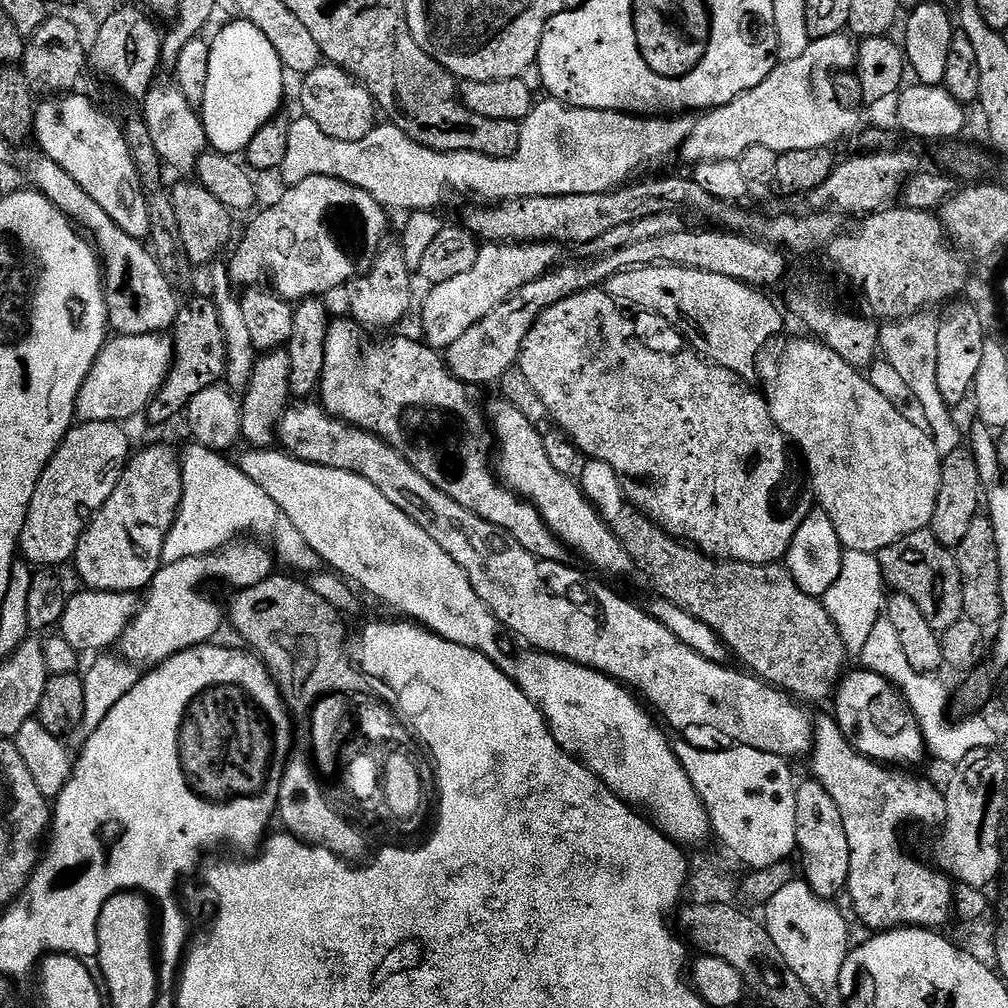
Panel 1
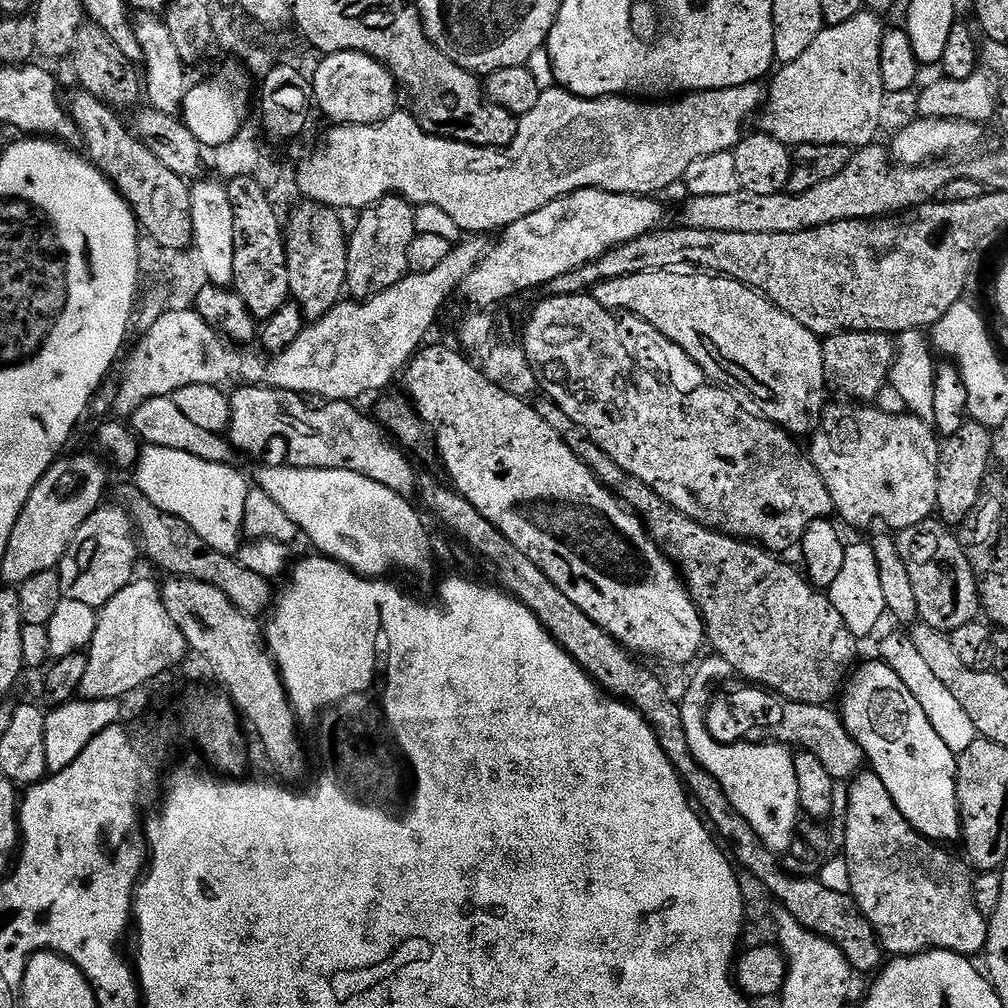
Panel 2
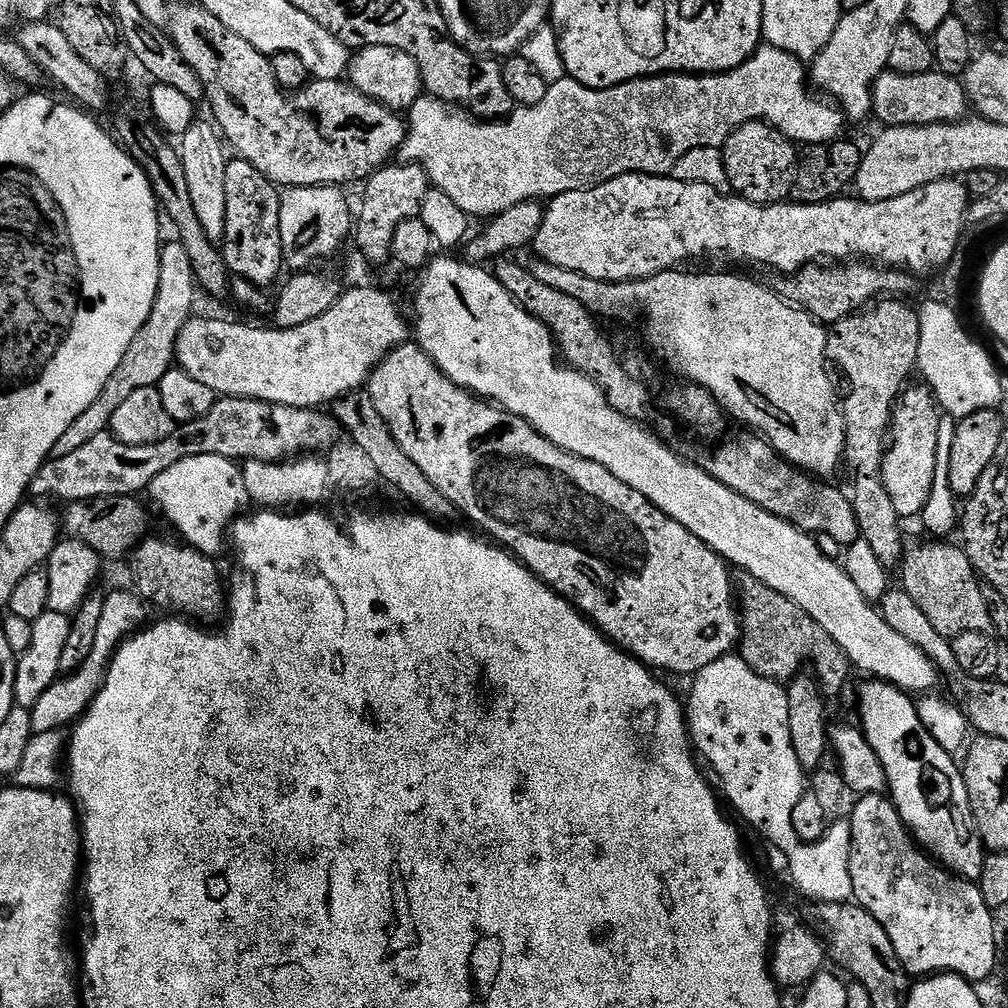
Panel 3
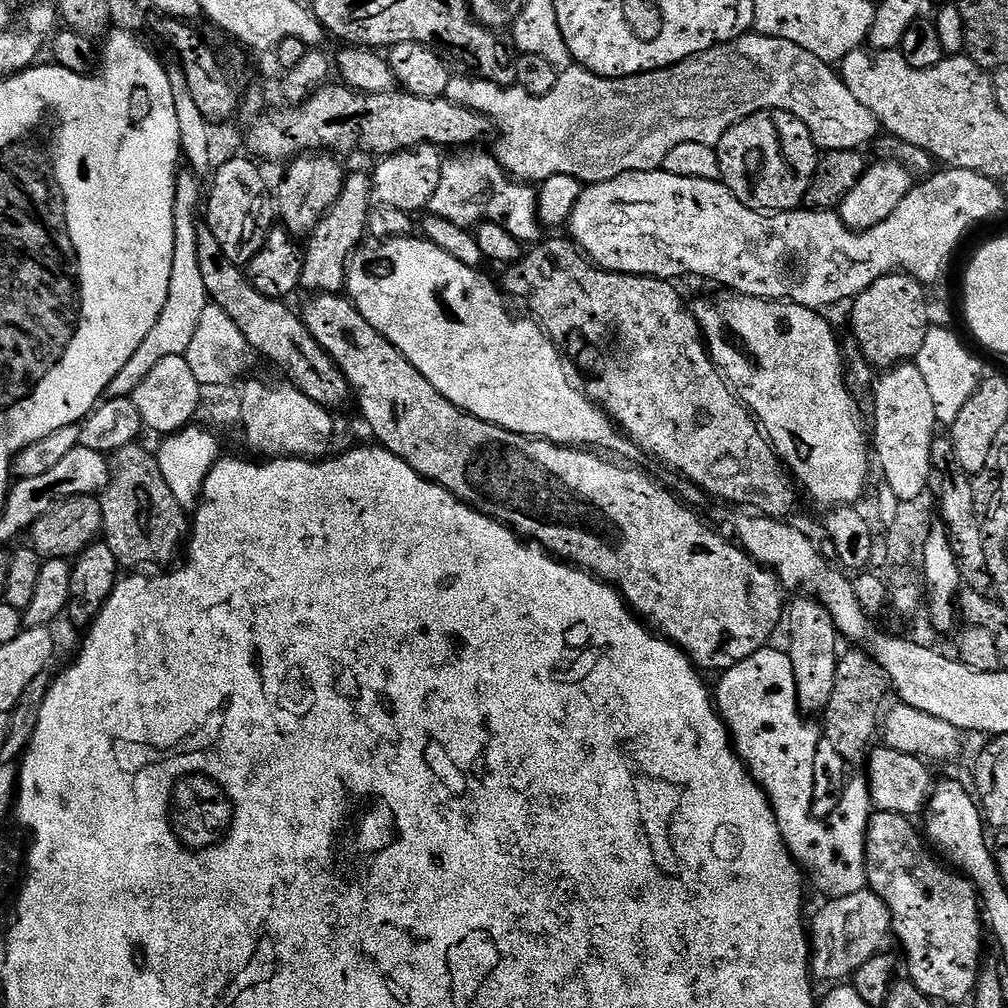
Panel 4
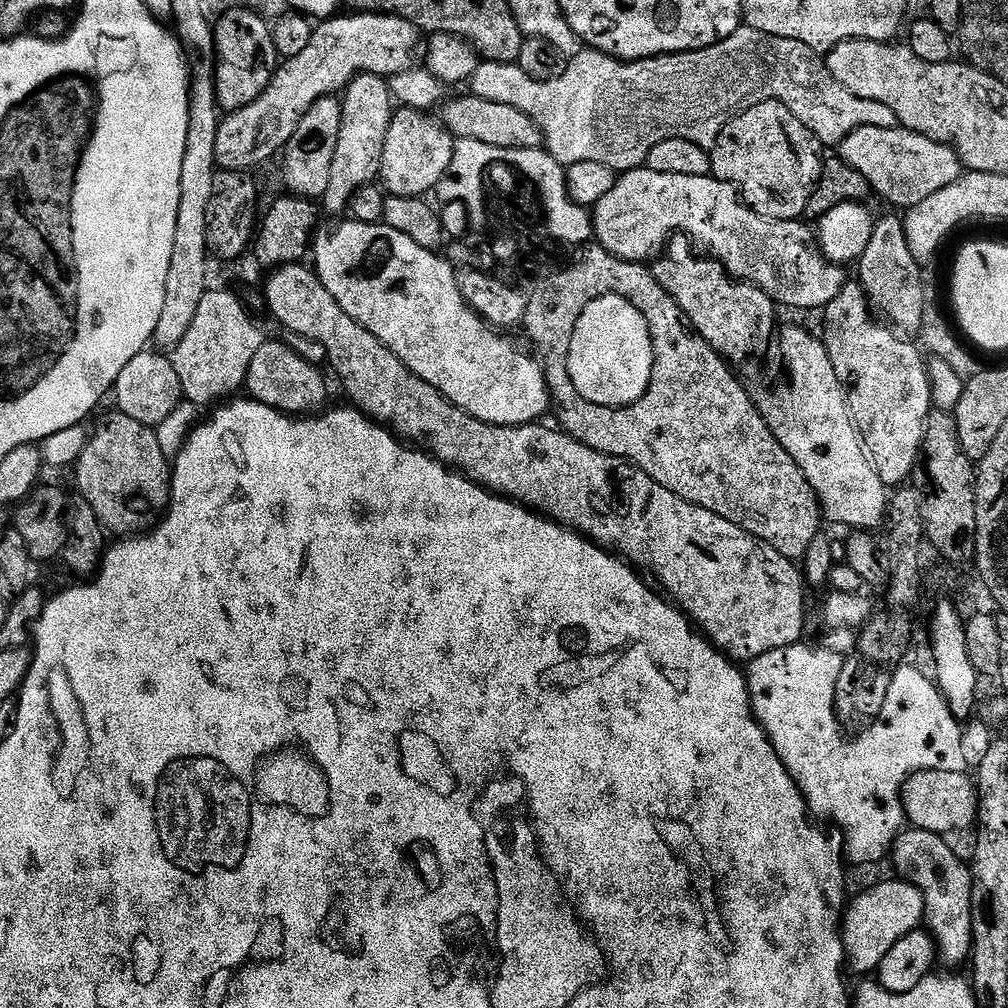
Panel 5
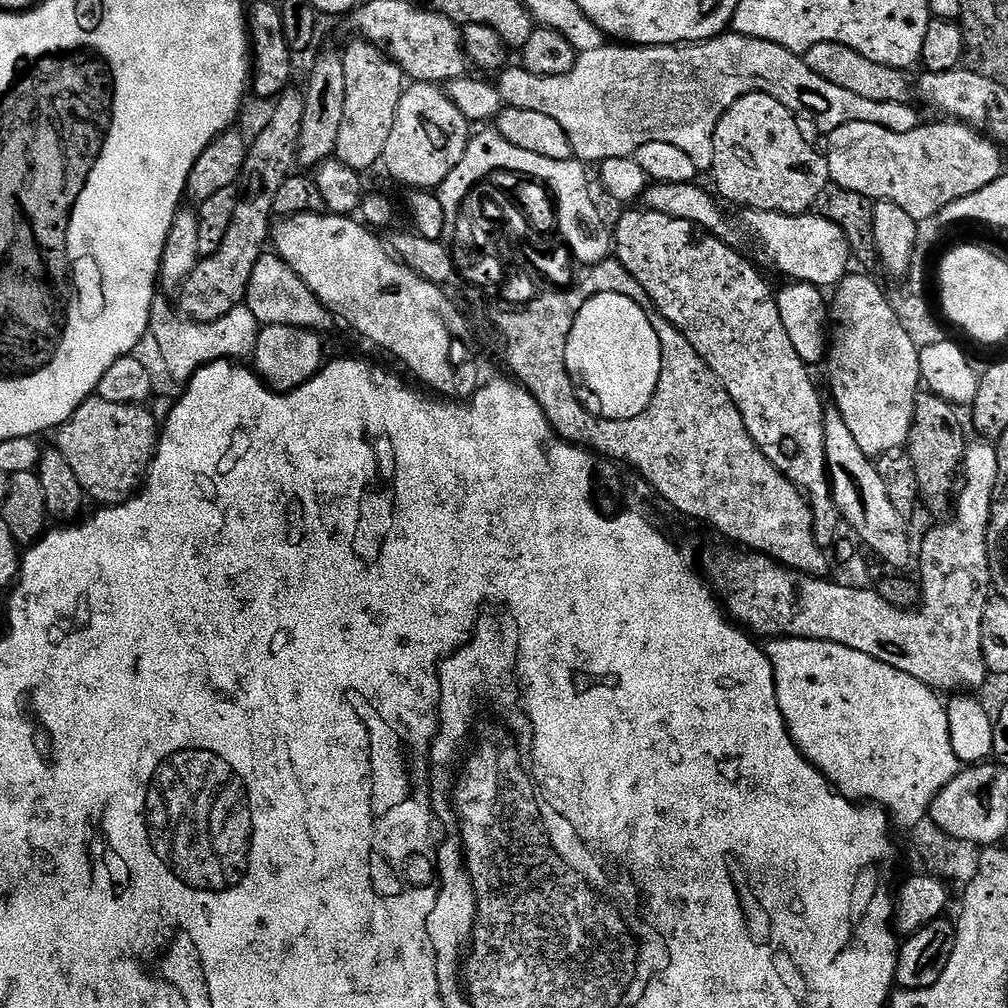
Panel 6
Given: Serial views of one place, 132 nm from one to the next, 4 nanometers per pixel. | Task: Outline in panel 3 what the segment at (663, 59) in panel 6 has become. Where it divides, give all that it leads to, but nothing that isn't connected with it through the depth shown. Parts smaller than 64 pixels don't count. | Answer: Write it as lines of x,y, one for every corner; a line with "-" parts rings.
761,46
756,49
756,53
749,60
742,62
742,66
738,66
729,72
646,76
642,80
631,80
625,84
620,84
617,88
587,88
574,79
566,78
557,84
549,84
546,98
542,98
542,102
538,102
538,106
530,106
529,108
517,107
516,111
507,120
494,120
491,122
477,120
475,116
455,106
443,104
441,100
433,100
431,96
424,94
421,95
418,102
414,102
412,108
407,109
406,135
404,145
400,148
398,156
401,161
420,165
425,174
428,175
429,185
442,190
442,194
446,194
446,198
450,198
450,202
454,202
454,206
458,206
458,210
462,210
467,216
470,218
476,218
476,216
491,218
527,200
544,202
551,197
561,196
567,192
593,188
595,184
605,184
608,180
613,180
626,174
637,172
639,176
667,176
672,173
678,158
682,158
682,154
690,154
690,150
698,150
699,148
723,149
724,144
730,138
730,134
734,134
742,126
753,122
771,124
772,127
778,128
780,133
787,140
792,141
793,144
807,146
810,144
828,144
831,140
841,139
845,135
844,124
846,125
846,117
831,99
817,94
810,87
810,72
806,67
805,61
799,60
797,56
786,54
786,50

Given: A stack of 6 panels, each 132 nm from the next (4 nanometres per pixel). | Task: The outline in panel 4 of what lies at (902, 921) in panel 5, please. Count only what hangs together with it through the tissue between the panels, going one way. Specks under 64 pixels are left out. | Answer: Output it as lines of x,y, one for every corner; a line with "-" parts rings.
870,890
859,892
858,894
846,894
838,896
824,902
824,905
816,912
816,917
810,920
810,947
812,949
812,974
817,981
820,980
836,980
832,982
847,981
858,970
858,966
862,966
862,962
870,962
870,958
874,958
881,951
880,948
887,940
890,940
892,932
892,915
886,906
886,902
882,902
882,898
878,898
878,894
874,894

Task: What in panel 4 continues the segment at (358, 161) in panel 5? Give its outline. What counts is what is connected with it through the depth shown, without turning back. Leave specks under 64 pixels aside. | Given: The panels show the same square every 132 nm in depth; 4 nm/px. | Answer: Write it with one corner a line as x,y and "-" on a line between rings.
367,171
345,175
342,194
338,202
318,222
306,240
304,265
301,270
301,289
309,288
312,294
340,294
348,282
348,261
352,253
365,243
368,236
368,215
374,207
372,198
372,178

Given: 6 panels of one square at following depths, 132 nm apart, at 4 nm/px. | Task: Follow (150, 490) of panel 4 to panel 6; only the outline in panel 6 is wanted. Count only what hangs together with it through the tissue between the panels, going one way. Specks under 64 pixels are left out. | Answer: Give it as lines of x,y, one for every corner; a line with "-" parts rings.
93,394
82,401
66,423
55,429
55,436
54,446
73,468
78,482
82,482
85,497
89,501
97,500
97,505
111,506
124,503
140,491
144,478
148,475
148,467
152,464
152,457
156,455
158,422
144,404
108,402

